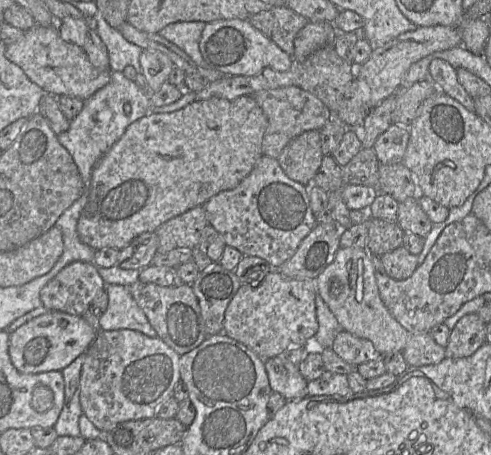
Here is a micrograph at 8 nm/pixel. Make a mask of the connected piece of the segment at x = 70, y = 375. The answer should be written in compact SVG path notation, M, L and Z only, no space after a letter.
M85 353L79 355L61 372L64 377L65 399L62 411L54 425L58 436L80 436L79 418L83 411L80 404L80 377Z

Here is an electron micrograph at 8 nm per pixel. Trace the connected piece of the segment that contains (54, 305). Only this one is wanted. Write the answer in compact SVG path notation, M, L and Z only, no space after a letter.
M75 261L65 266L41 290L42 305L48 311L82 316L106 283L94 263Z

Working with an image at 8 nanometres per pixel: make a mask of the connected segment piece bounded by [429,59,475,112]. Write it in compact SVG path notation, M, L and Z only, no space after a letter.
M434 59L429 65L431 80L439 90L456 99L465 108L475 112L474 99L458 80L457 69L442 59Z

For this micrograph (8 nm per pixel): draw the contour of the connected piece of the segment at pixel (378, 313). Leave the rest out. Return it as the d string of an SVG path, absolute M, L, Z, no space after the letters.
M339 248L335 258L316 278L317 293L338 321L341 330L372 342L381 355L402 352L409 339L409 332L390 314L381 300L371 255L366 248Z

